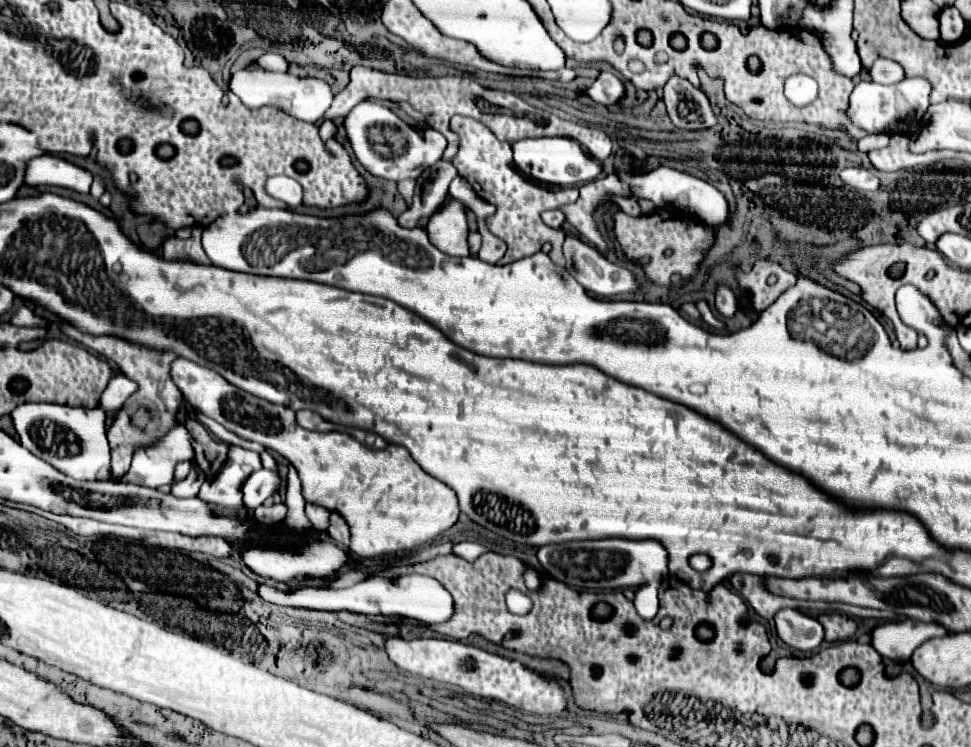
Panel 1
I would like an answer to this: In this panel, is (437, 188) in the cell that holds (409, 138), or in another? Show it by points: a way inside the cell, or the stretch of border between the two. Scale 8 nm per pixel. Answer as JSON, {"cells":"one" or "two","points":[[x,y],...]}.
{"cells":"two","points":[[416,179],[425,170],[428,170],[432,165],[435,165],[439,160],[441,160]]}

